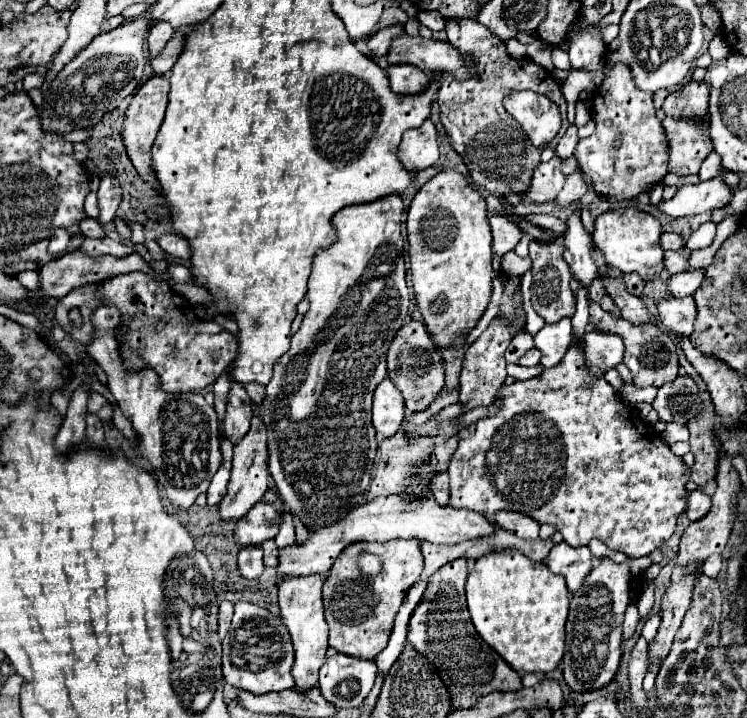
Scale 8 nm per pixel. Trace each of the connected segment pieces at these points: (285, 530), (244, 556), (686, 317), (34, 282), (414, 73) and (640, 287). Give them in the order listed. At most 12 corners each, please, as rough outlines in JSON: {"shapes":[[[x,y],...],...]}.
{"shapes":[[[282,515],[282,527],[274,541],[280,551],[294,543],[294,521]],[[260,547],[238,551],[238,571],[258,581],[264,563]],[[692,297],[658,301],[660,321],[690,335],[696,319]],[[24,271],[16,279],[26,289],[38,289],[38,271]],[[390,65],[390,87],[418,95],[430,77],[418,67]],[[622,275],[626,291],[642,295],[644,281],[636,275]]]}

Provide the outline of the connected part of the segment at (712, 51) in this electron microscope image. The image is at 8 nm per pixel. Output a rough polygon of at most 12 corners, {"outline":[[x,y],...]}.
{"outline":[[721,34],[709,43],[712,59],[724,59],[730,47]]}

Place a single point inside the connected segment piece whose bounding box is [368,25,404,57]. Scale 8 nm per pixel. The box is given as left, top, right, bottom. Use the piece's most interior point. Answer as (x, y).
(379, 42)

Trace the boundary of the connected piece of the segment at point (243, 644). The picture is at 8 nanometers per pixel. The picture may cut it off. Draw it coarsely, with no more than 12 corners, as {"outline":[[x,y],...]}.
{"outline":[[236,603],[222,639],[228,685],[292,689],[294,649],[282,619]]}

